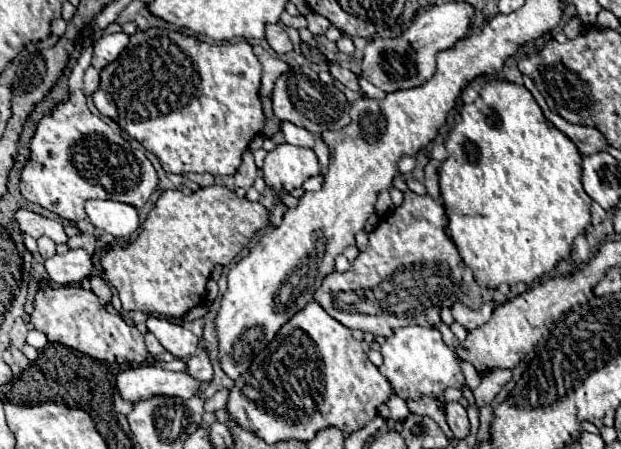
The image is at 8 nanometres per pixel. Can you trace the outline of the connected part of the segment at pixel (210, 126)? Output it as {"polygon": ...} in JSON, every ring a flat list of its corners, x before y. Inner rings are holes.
{"polygon":[[146,29,136,31,130,37,128,47,116,61,102,69,100,87,92,95,96,109,118,123,132,139,144,149,154,153,164,171,168,173,212,173,234,175,240,167,242,153,254,135,262,131,264,111,260,103,260,73,262,65,252,53,246,41,212,45,196,37,170,31,170,29]]}

